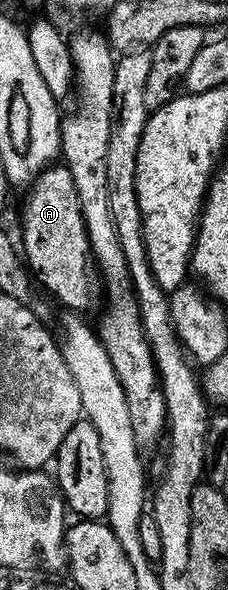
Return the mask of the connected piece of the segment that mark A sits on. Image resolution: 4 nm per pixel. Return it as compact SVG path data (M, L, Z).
M56 162L45 168L43 172L37 172L28 190L24 209L20 212L20 240L18 236L18 244L22 249L26 267L34 277L35 283L39 287L41 284L54 299L61 300L66 306L65 309L84 314L92 304L94 261L92 247L86 234L86 222L82 218L82 206L78 202L78 192L74 190L74 178L71 177L70 170L65 164Z

